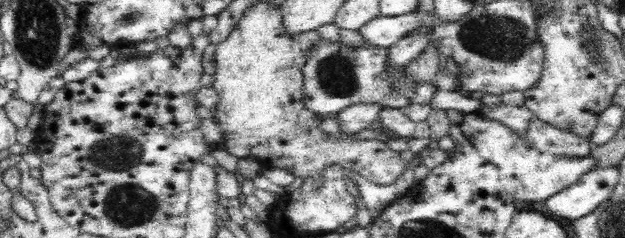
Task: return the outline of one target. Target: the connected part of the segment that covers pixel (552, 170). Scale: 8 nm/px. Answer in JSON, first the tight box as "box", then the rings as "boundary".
{"box":[459,113,596,207],"boundary":[[[477,113],[464,115],[464,120],[459,126],[465,137],[479,151],[479,155],[499,168],[500,177],[508,192],[511,193],[515,204],[522,200],[527,202],[528,207],[539,207],[543,201],[578,182],[586,173],[596,168],[596,159],[591,155],[583,156],[583,158],[544,155],[539,149],[532,148],[530,144],[516,136],[509,126],[484,118]]]}

